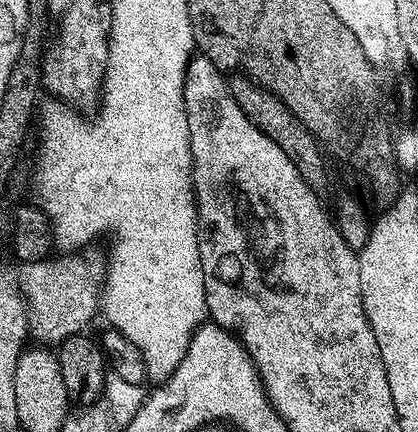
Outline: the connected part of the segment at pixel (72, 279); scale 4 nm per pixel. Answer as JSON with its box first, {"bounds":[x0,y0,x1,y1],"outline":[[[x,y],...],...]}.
{"bounds":[16,247,107,347],"outline":[[[87,247],[81,251],[70,251],[65,255],[58,255],[62,257],[54,257],[55,255],[50,255],[41,261],[28,261],[17,266],[19,269],[16,269],[16,280],[18,282],[19,289],[22,290],[22,296],[26,299],[26,312],[28,314],[28,333],[29,336],[33,338],[33,340],[34,337],[36,340],[38,340],[35,342],[41,343],[46,347],[57,346],[64,339],[68,339],[72,335],[83,332],[83,330],[87,328],[85,325],[88,324],[94,316],[99,316],[100,302],[102,300],[102,286],[106,284],[107,262],[104,260],[103,254],[101,257],[101,255],[98,254],[96,250],[97,248]]]}

